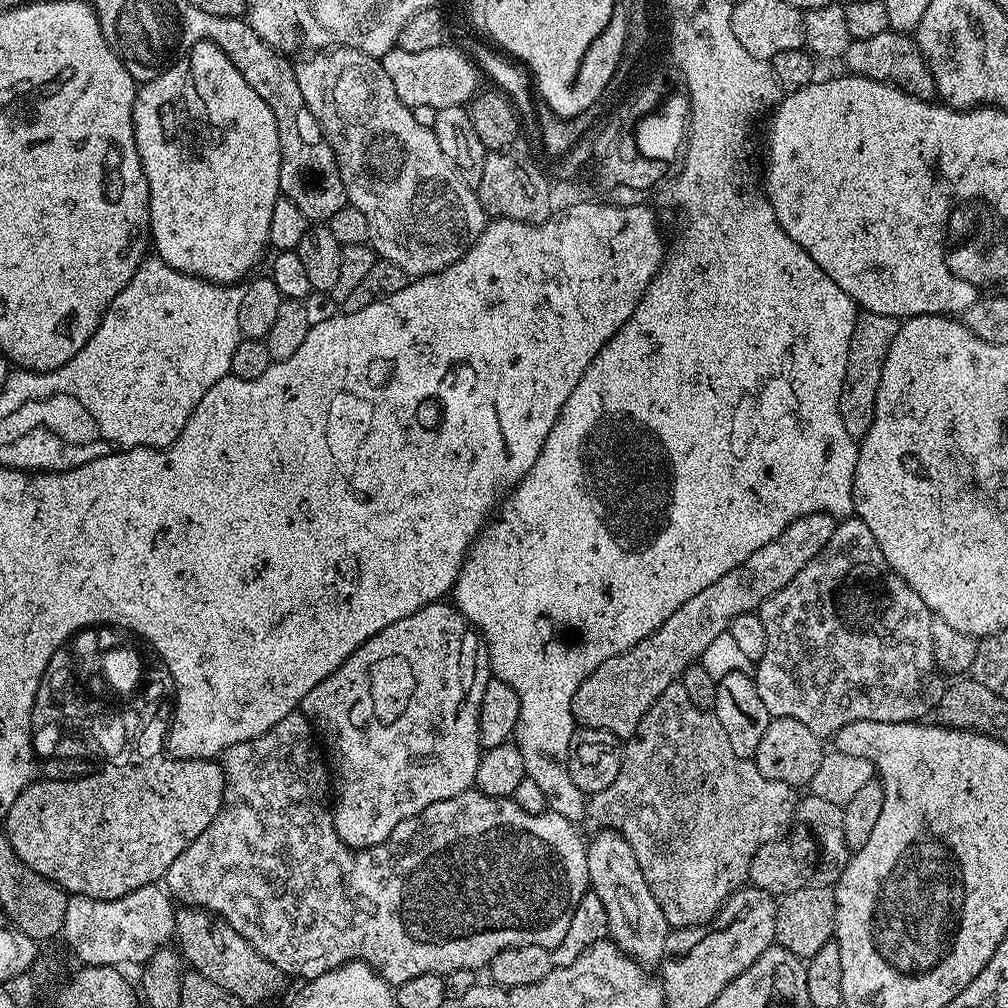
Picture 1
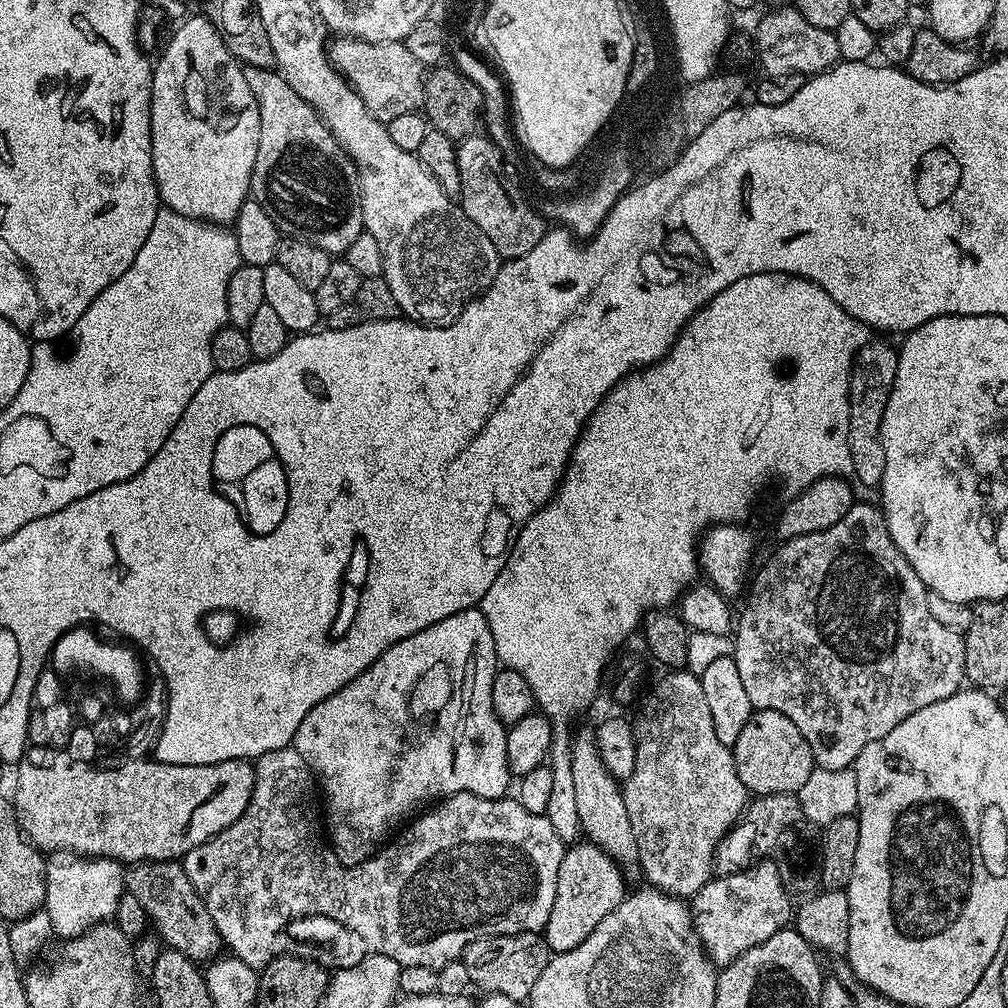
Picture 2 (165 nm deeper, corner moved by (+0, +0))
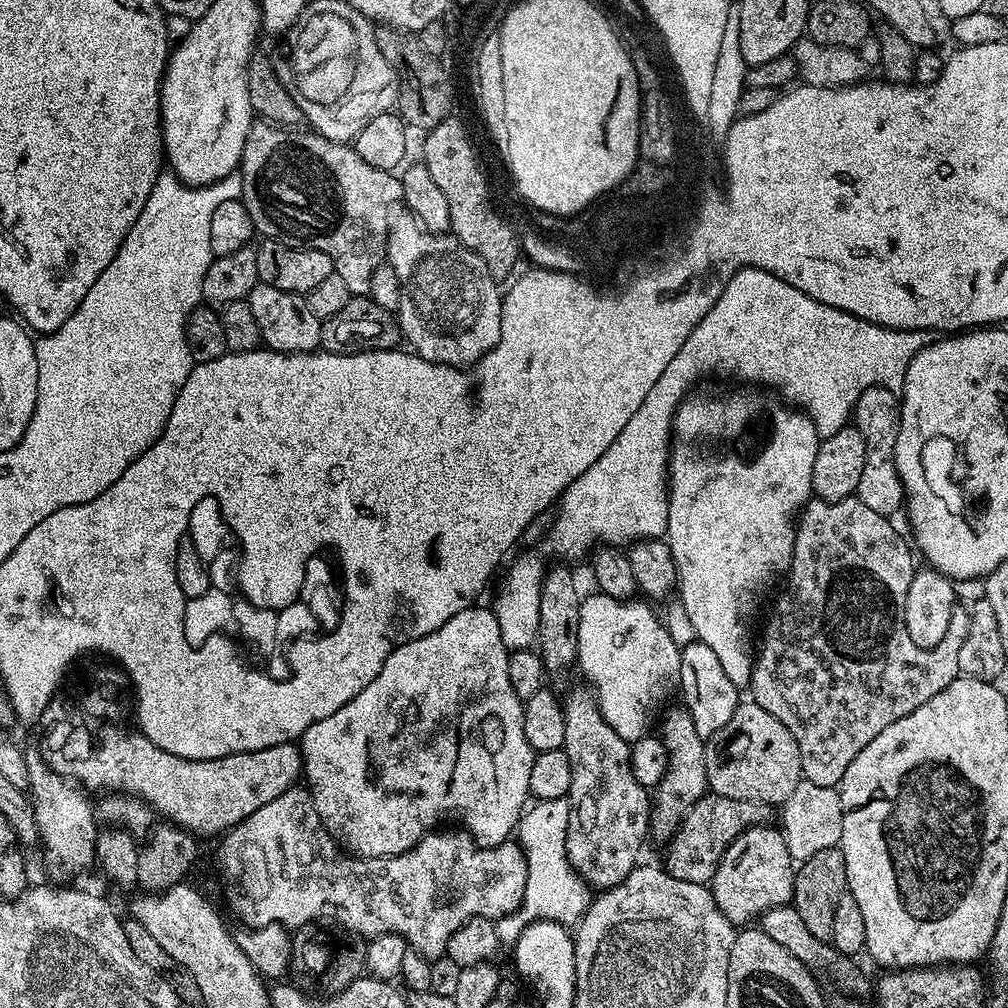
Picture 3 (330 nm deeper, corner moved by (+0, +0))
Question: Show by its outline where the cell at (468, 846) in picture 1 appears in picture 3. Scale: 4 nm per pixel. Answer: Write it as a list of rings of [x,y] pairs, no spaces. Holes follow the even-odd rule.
[[[293,786],[223,833],[220,849],[216,852],[216,868],[224,879],[228,908],[244,923],[245,929],[279,924],[282,928],[295,930],[303,924],[327,921],[324,919],[329,916],[348,934],[365,938],[398,934],[408,943],[409,949],[434,961],[447,953],[450,938],[466,922],[477,918],[496,922],[516,911],[524,900],[528,877],[528,859],[519,843],[505,842],[482,848],[467,831],[440,831],[429,831],[402,854],[357,858],[337,844],[324,829],[307,787]]]

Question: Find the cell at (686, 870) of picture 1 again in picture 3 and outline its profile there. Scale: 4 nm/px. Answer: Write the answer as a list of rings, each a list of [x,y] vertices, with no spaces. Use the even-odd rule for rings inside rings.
[[[683,706],[671,708],[669,707],[662,716],[662,724],[664,720],[662,739],[668,751],[668,769],[662,782],[654,789],[650,825],[651,835],[657,836],[661,842],[671,840],[684,815],[694,806],[694,802],[701,800],[709,791],[706,776],[706,754],[704,753],[706,741],[698,734],[698,730],[694,730],[694,718],[690,718],[687,708]]]

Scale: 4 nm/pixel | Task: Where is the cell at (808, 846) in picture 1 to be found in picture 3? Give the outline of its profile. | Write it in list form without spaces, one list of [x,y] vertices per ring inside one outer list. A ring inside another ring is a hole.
[[[705,794],[701,800],[694,802],[694,806],[684,815],[671,840],[667,841],[668,853],[662,861],[664,871],[682,882],[711,885],[718,870],[718,862],[722,862],[730,842],[734,842],[734,838],[738,838],[740,832],[753,828],[755,824],[768,824],[772,812],[774,808],[771,804]]]

